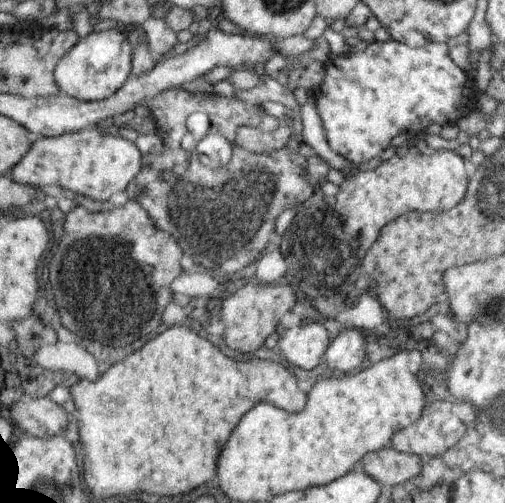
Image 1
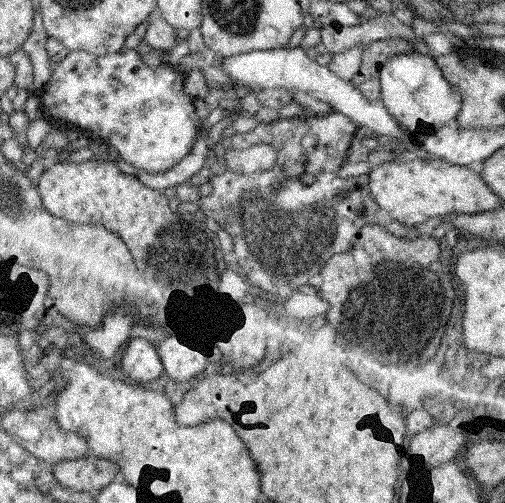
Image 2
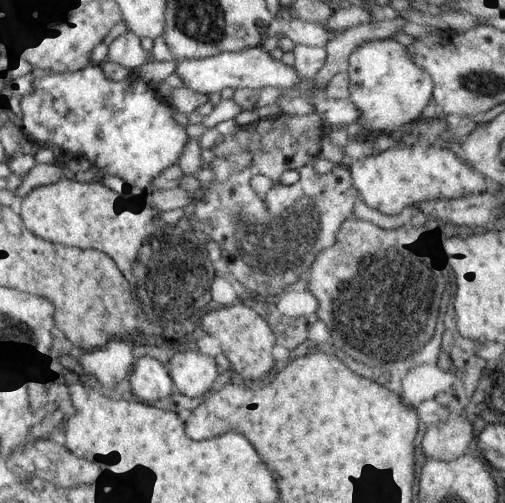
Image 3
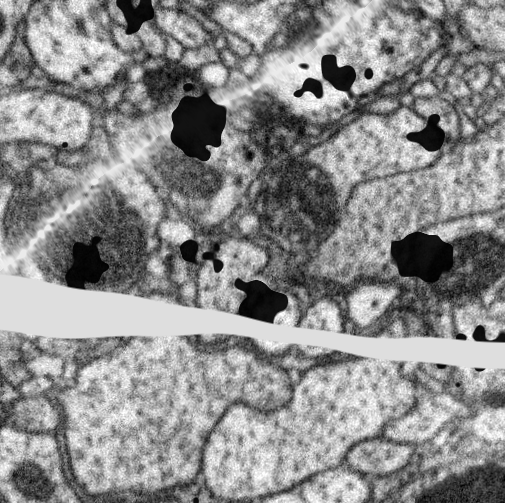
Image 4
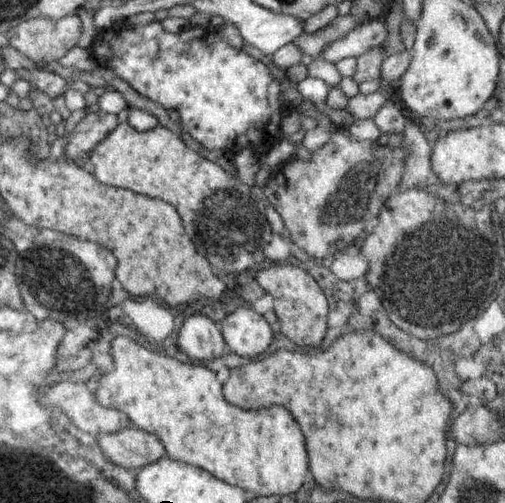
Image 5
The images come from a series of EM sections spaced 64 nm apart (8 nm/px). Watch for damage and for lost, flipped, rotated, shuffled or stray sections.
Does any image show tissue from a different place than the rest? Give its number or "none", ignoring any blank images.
none

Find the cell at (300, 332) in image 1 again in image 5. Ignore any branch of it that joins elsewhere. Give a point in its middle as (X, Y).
(246, 333)

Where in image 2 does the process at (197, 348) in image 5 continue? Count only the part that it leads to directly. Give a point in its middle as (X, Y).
(139, 361)

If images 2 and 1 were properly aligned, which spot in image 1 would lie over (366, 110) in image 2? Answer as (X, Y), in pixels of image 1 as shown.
(144, 89)

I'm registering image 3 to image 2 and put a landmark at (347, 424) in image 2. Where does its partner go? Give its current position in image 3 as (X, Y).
(361, 419)

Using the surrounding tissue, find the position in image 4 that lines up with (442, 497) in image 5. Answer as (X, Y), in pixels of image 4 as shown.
(70, 489)

